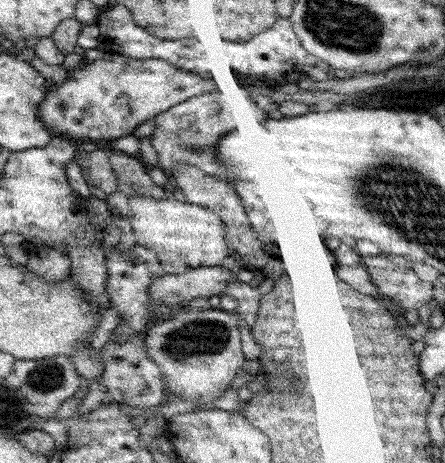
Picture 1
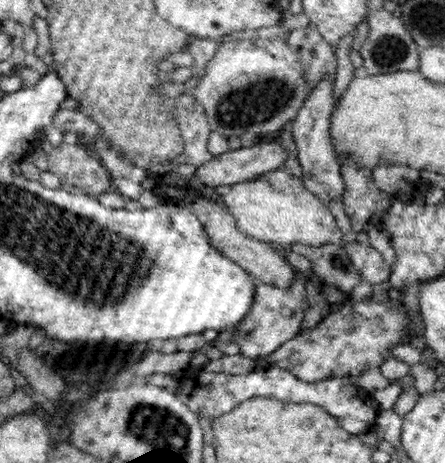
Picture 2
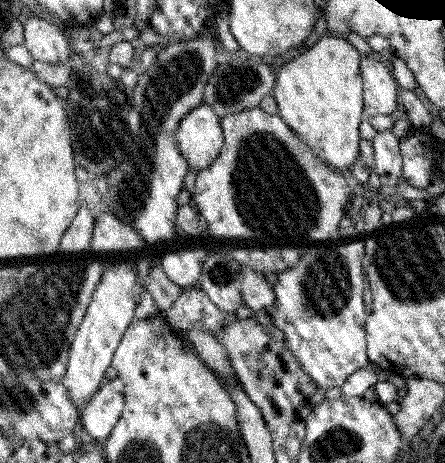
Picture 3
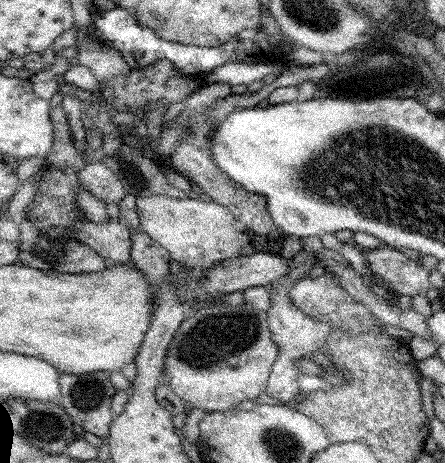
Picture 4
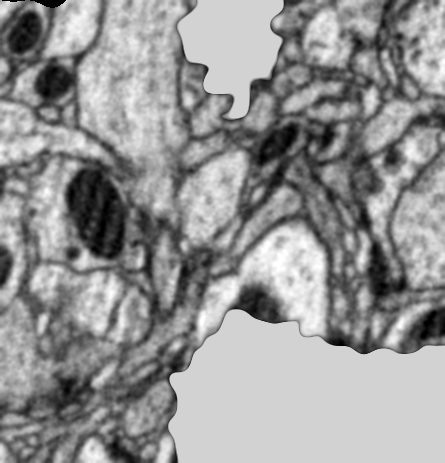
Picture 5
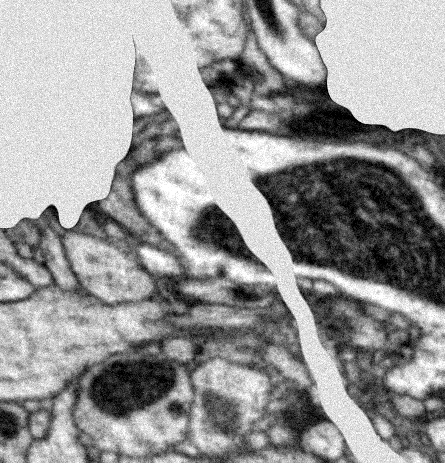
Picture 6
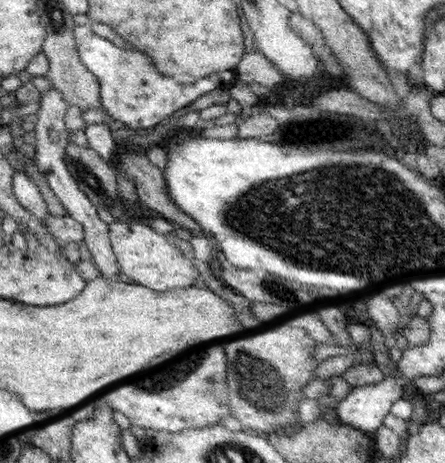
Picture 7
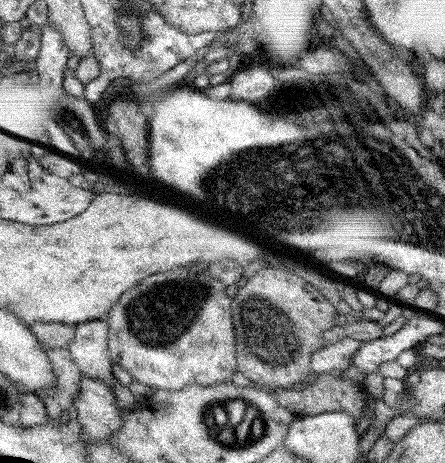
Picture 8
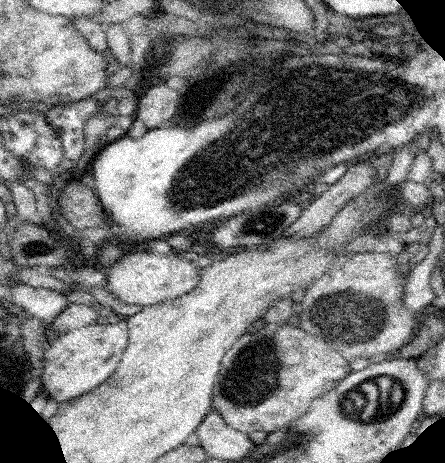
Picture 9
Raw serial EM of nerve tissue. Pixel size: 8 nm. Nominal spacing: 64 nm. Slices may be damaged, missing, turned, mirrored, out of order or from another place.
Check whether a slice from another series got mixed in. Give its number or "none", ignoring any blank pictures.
3

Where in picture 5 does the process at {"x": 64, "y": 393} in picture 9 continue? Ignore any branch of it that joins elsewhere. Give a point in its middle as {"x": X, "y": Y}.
{"x": 197, "y": 73}

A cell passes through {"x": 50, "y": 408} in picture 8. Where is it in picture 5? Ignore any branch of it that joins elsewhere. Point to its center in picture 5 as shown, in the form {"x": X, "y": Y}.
{"x": 52, "y": 83}

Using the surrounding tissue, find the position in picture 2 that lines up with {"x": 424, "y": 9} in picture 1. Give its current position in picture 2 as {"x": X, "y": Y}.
{"x": 83, "y": 445}

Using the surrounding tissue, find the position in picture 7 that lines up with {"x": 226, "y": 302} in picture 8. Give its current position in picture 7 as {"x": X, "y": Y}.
{"x": 216, "y": 359}

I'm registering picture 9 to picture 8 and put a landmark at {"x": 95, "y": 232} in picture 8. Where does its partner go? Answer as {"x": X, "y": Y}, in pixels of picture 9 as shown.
{"x": 152, "y": 354}

